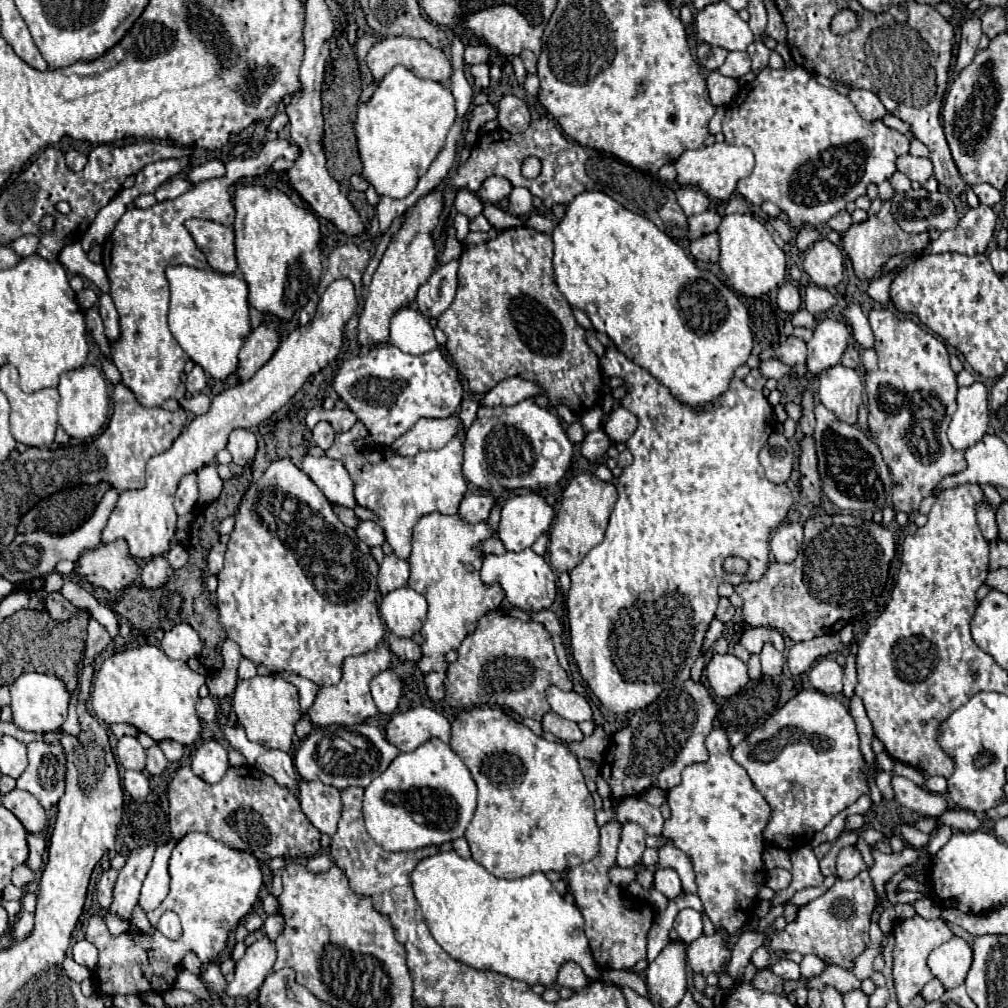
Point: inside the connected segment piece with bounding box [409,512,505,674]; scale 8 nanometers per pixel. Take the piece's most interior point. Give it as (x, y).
(444, 564)

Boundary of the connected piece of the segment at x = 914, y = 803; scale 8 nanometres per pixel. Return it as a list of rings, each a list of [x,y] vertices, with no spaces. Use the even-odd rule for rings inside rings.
[[[893,776],[893,792],[901,806],[921,816],[939,818],[947,812],[947,800],[943,794],[933,794],[903,776]]]

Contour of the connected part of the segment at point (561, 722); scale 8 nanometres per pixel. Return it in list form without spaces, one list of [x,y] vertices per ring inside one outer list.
[[[555,712],[545,714],[543,718],[543,730],[555,734],[559,740],[567,740],[567,742],[581,742],[583,740],[583,732],[579,730],[579,726],[571,720],[565,720],[561,716],[557,716]]]

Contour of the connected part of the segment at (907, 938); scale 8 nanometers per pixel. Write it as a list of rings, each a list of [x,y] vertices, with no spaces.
[[[913,916],[909,920],[897,920],[895,928],[895,950],[893,950],[893,978],[895,978],[895,990],[897,990],[897,1000],[899,1006],[907,1006],[913,996],[921,992],[921,988],[933,980],[933,974],[927,966],[927,956],[933,948],[941,946],[943,942],[951,940],[955,934],[949,930],[949,926],[937,918],[937,920],[925,920],[921,916]]]

